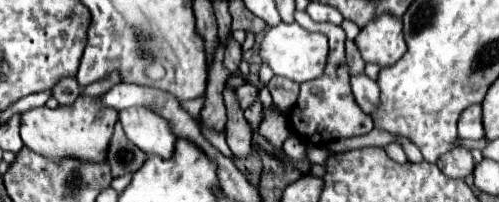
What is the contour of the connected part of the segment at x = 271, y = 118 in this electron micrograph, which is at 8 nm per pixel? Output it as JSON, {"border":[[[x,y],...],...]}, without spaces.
{"border":[[[268,111],[266,117],[262,119],[260,127],[258,127],[258,133],[260,133],[274,149],[282,151],[284,139],[290,135],[290,129],[288,129],[288,127],[290,127],[290,125],[288,125],[286,117],[282,117],[282,115],[274,113],[274,111]]]}

